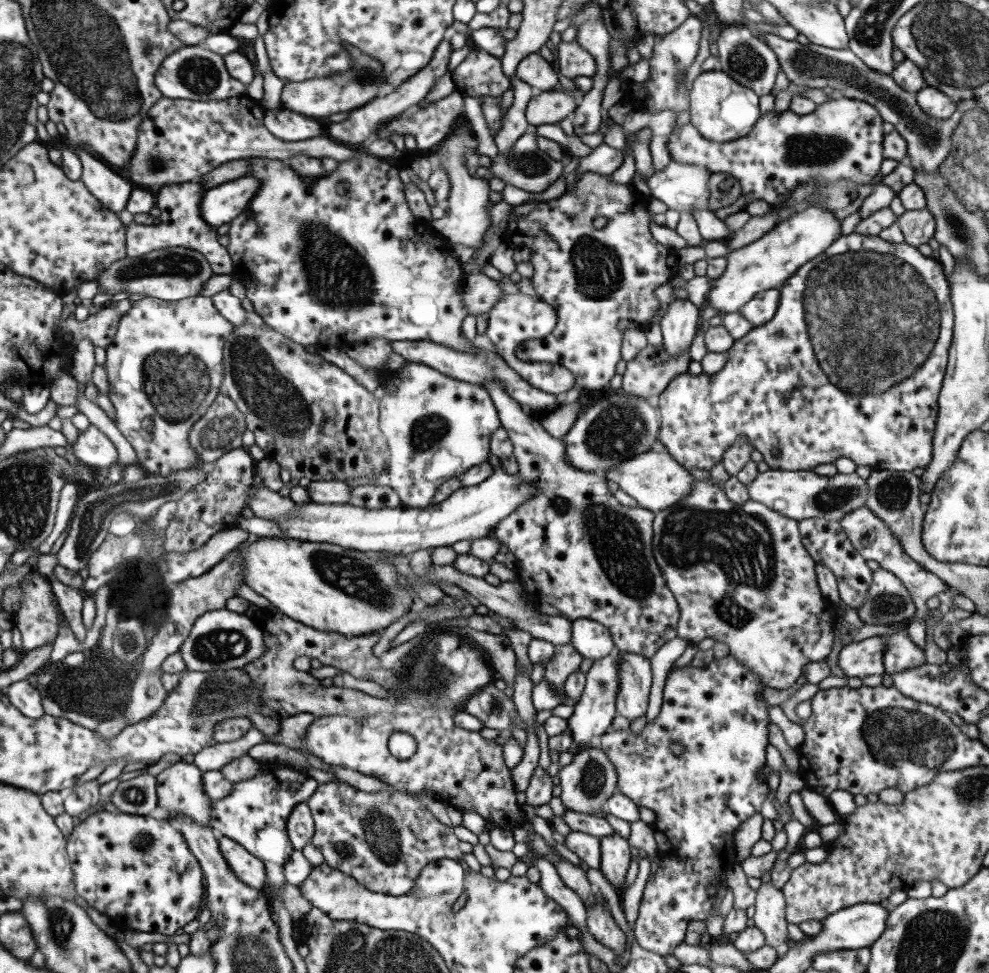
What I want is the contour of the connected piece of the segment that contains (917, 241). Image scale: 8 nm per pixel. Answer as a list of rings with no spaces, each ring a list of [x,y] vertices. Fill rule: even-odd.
[[[926,208],[905,211],[897,218],[897,223],[904,235],[905,243],[910,246],[918,247],[920,244],[928,244],[930,238],[935,236],[934,215]]]

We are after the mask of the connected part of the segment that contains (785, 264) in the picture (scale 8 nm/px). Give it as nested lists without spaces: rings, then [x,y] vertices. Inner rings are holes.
[[[806,207],[788,220],[780,221],[762,238],[727,253],[726,271],[720,279],[710,280],[711,289],[706,297],[709,305],[721,312],[721,316],[740,312],[758,292],[782,288],[798,268],[821,255],[840,235],[841,220],[836,219],[834,213],[820,207]]]

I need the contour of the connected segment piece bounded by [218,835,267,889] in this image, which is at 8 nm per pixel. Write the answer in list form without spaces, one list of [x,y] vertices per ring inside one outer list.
[[[218,835],[218,844],[222,856],[234,874],[246,886],[254,889],[262,889],[266,881],[267,872],[265,864],[250,854],[242,845],[227,836]]]

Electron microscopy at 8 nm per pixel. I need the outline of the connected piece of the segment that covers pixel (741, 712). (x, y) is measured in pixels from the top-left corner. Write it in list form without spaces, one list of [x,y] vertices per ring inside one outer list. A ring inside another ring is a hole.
[[[728,654],[725,658],[714,659],[705,667],[692,667],[691,664],[673,668],[669,676],[666,678],[665,688],[663,690],[663,703],[659,715],[655,721],[650,721],[644,729],[639,733],[632,733],[630,729],[626,730],[608,730],[600,738],[600,748],[606,756],[610,758],[610,763],[614,765],[617,774],[617,790],[624,796],[630,797],[634,804],[651,808],[656,813],[655,821],[650,824],[652,832],[656,832],[656,842],[659,848],[657,856],[661,860],[658,870],[654,874],[650,874],[646,881],[643,891],[643,898],[639,906],[639,915],[633,926],[636,942],[645,950],[655,952],[660,956],[673,955],[676,946],[686,941],[687,926],[693,920],[705,920],[713,909],[713,900],[708,896],[708,884],[713,878],[726,879],[727,871],[732,869],[737,862],[735,847],[735,832],[738,827],[748,820],[753,814],[760,813],[760,806],[764,804],[764,800],[770,794],[770,788],[759,776],[758,771],[766,766],[766,748],[770,746],[768,736],[768,725],[770,719],[768,717],[767,703],[762,700],[762,691],[766,685],[762,685],[762,681],[754,673],[745,666],[740,665],[734,657]],[[668,742],[678,742],[682,745],[684,752],[678,758],[672,758],[668,755]]]

